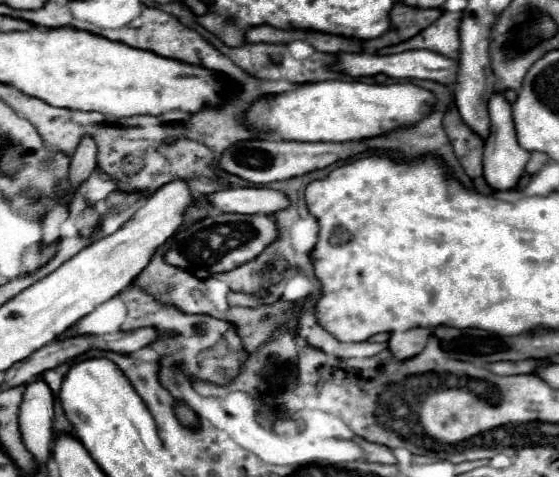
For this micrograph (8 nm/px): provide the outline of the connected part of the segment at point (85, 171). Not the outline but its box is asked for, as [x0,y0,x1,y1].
[69,136,97,188]

